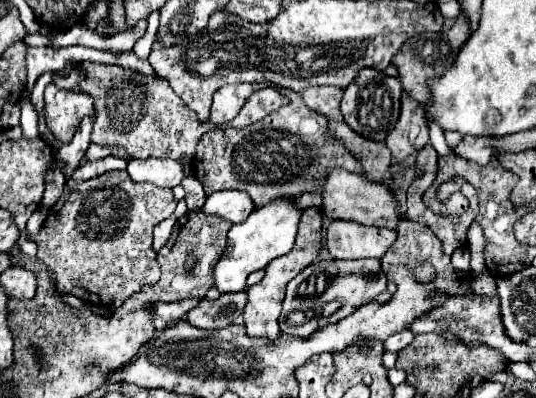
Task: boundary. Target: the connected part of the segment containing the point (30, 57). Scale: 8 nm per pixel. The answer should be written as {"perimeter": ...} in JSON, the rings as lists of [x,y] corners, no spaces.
{"perimeter":[[[27,46],[27,84],[29,90],[33,88],[35,80],[47,72],[47,70],[63,70],[67,64],[81,64],[85,60],[93,62],[103,62],[103,64],[119,64],[123,68],[135,68],[139,74],[153,76],[155,70],[147,60],[139,60],[133,52],[127,54],[111,54],[105,50],[95,50],[95,48],[85,48],[85,46],[67,46],[67,48],[37,48],[37,46]]]}

